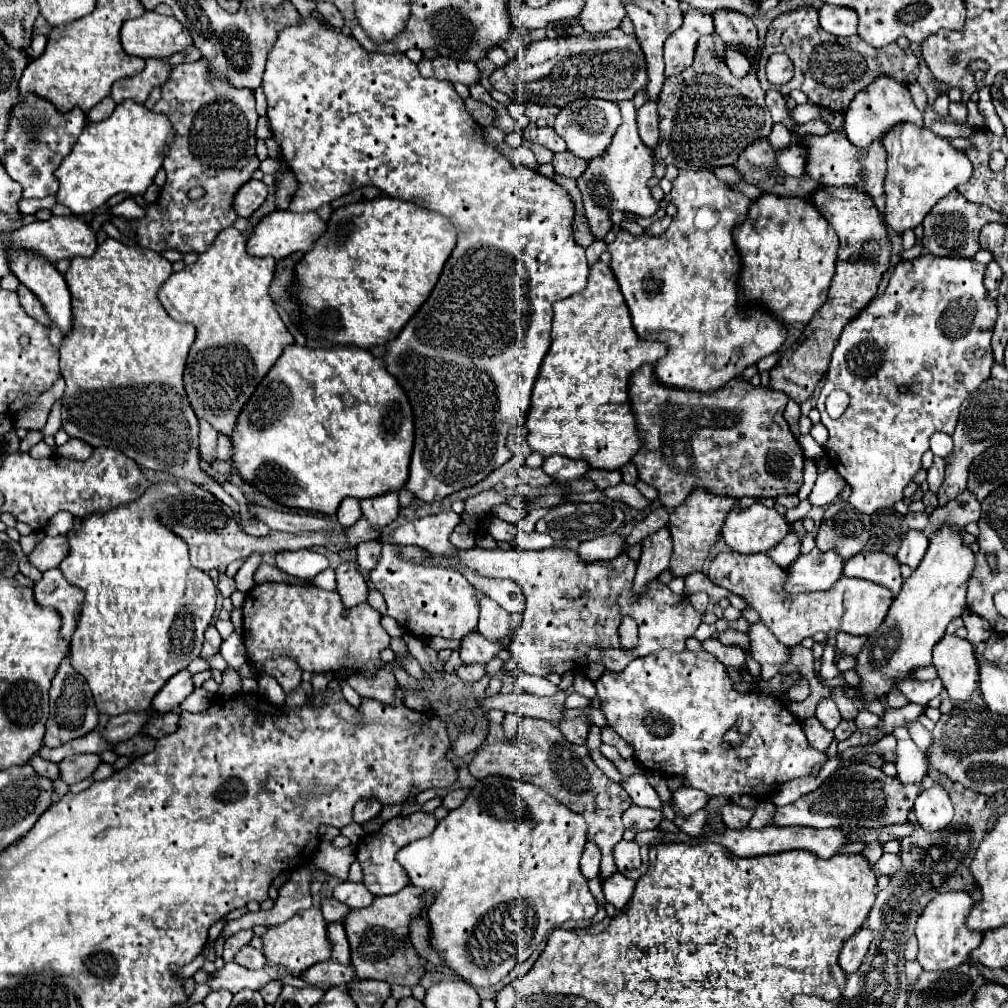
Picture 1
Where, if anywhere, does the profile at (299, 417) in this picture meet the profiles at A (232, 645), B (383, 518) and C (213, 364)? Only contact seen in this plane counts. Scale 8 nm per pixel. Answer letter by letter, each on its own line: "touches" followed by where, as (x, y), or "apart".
A: apart
B: touches (379, 494)
C: touches (257, 385)

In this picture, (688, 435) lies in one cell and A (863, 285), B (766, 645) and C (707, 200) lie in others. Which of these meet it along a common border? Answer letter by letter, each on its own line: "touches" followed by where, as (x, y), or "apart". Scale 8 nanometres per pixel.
A: touches (780, 391)
B: apart
C: touches (690, 388)

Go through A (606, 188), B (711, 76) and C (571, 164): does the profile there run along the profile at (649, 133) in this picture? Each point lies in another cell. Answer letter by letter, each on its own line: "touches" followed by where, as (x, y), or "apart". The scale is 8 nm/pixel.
A: touches (639, 133)
B: touches (657, 126)
C: apart

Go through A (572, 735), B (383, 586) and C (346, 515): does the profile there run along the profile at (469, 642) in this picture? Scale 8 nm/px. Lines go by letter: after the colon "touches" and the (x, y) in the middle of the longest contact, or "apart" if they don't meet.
A: apart
B: touches (469, 633)
C: apart

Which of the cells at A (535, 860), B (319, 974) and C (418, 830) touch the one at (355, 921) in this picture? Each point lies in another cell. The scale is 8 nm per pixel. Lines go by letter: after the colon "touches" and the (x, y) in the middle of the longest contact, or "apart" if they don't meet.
A: touches (427, 890)
B: touches (354, 970)
C: touches (393, 893)

